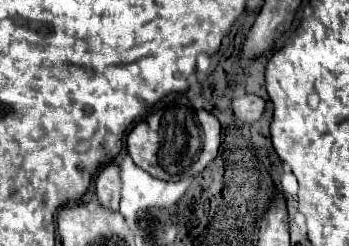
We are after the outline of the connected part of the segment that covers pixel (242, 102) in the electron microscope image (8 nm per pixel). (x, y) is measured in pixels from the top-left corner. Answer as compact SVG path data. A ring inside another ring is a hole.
M258 95L234 97L232 99L232 111L234 111L234 117L238 121L244 121L244 123L258 121L264 113L264 99L260 99Z

